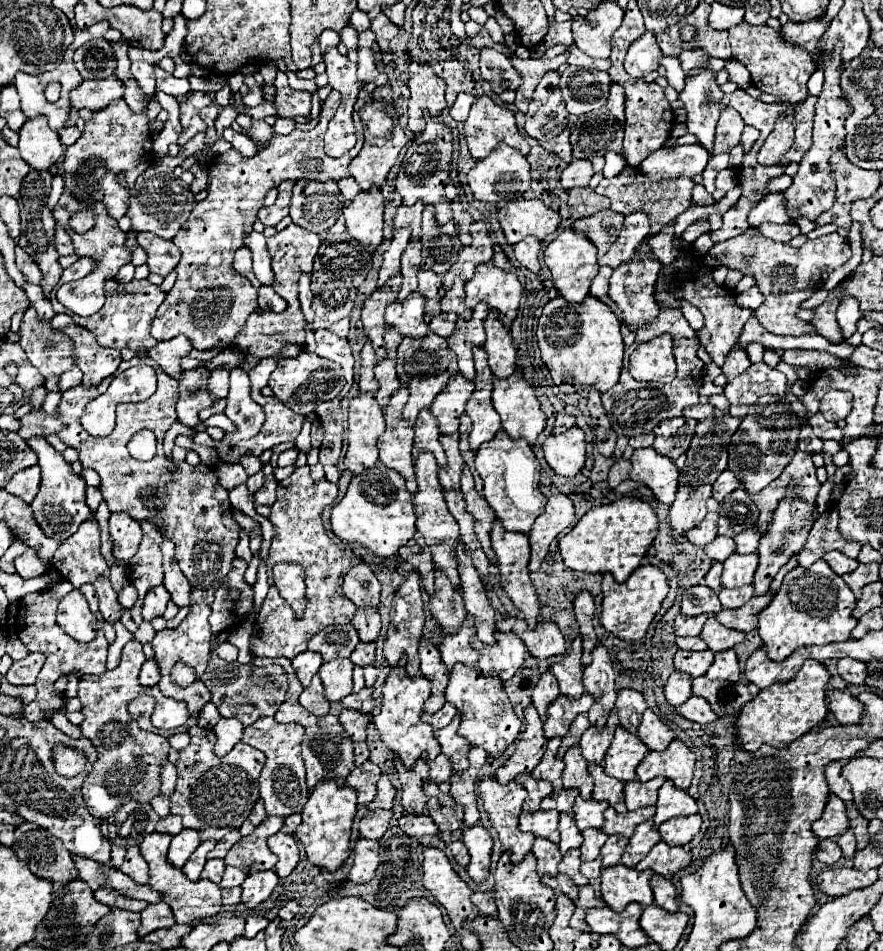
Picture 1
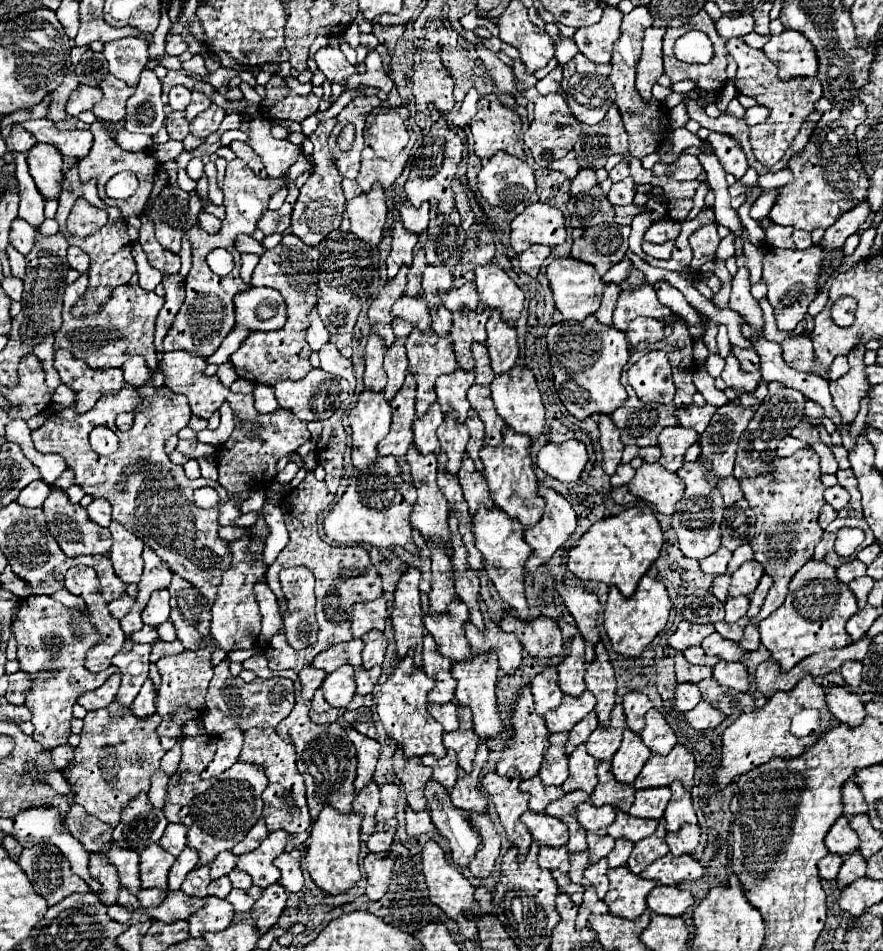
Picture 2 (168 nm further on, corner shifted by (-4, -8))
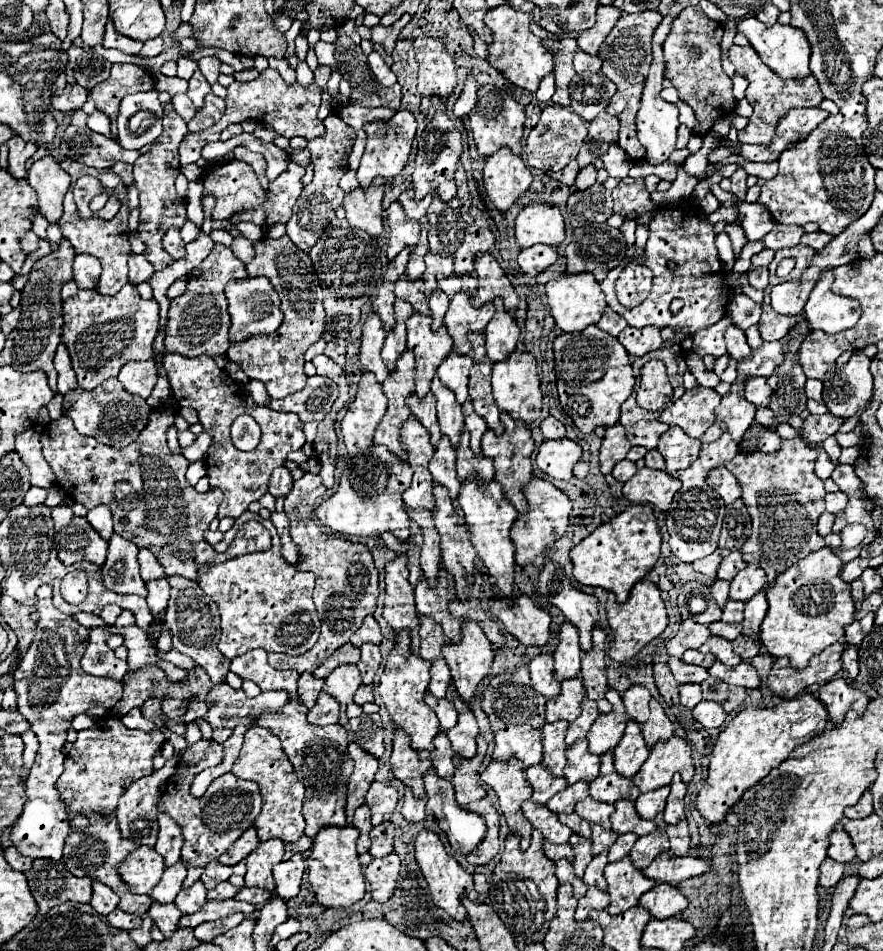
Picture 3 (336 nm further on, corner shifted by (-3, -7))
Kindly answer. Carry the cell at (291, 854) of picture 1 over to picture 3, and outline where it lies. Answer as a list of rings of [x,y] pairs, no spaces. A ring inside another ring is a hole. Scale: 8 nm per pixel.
[[[295,853],[289,861],[277,863],[273,867],[273,877],[275,877],[275,895],[281,899],[291,899],[299,893],[301,889],[301,879],[303,879],[303,855]]]

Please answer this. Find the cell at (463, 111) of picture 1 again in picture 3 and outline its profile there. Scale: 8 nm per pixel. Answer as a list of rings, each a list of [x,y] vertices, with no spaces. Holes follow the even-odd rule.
[[[467,79],[465,85],[463,85],[463,91],[461,91],[461,95],[459,95],[459,99],[457,99],[455,105],[453,105],[453,111],[455,111],[457,117],[465,117],[465,115],[473,109],[475,99],[477,99],[475,93],[477,93],[477,83],[475,83],[475,79]]]

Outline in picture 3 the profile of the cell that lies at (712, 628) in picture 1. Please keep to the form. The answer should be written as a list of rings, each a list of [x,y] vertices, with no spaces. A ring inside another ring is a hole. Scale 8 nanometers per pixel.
[[[709,637],[709,639],[701,645],[699,651],[703,651],[703,653],[713,653],[713,655],[715,655],[723,665],[727,665],[727,667],[735,667],[735,665],[741,663],[741,657],[733,653],[731,641],[721,639],[721,637]]]

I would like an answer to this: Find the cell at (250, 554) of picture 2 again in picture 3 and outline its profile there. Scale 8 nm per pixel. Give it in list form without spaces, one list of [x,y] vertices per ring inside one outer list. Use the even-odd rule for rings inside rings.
[[[245,511],[235,520],[233,527],[224,533],[222,541],[213,548],[218,553],[223,553],[235,538],[242,524],[255,519],[261,521],[265,529],[269,529],[273,537],[273,545],[269,551],[241,555],[231,561],[201,567],[197,583],[199,587],[217,603],[221,615],[221,639],[219,651],[227,659],[235,659],[247,651],[261,648],[273,653],[285,655],[303,655],[309,651],[319,639],[319,617],[311,599],[315,579],[313,573],[299,571],[297,567],[289,565],[281,555],[281,539],[269,519],[259,517],[257,513]]]

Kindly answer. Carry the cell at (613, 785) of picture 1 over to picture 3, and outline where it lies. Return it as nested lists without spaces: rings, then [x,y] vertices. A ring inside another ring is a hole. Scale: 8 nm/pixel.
[[[613,751],[601,755],[601,773],[595,781],[589,783],[589,791],[591,791],[593,799],[605,801],[605,803],[615,803],[619,799],[635,801],[641,795],[641,791],[637,789],[637,785],[631,779],[621,777],[615,771]]]

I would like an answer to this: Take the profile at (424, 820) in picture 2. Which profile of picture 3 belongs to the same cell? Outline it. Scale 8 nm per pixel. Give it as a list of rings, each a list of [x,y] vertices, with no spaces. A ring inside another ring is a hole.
[[[409,791],[405,795],[405,803],[403,803],[403,817],[409,821],[409,823],[419,823],[419,821],[425,821],[427,819],[427,813],[425,813],[425,803],[427,799],[415,799]]]

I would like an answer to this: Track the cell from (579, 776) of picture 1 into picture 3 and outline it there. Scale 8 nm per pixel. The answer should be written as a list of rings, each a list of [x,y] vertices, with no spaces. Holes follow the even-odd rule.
[[[581,739],[573,743],[573,747],[567,747],[567,765],[565,765],[565,777],[567,783],[573,785],[577,781],[591,783],[599,775],[599,757],[589,753],[587,739]]]

